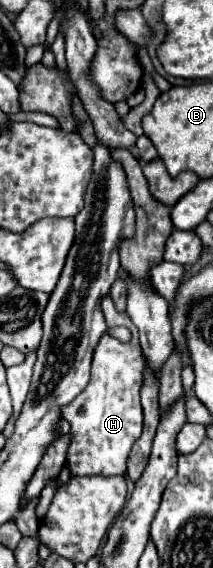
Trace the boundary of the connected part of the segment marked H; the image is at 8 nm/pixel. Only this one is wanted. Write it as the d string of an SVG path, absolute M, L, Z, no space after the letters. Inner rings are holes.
M104 296L100 310L106 318L106 326L126 326L132 332L130 342L120 342L108 332L102 334L94 348L90 382L84 392L80 392L70 404L60 408L60 416L70 422L70 444L66 450L66 466L72 476L122 476L126 474L126 458L132 444L142 434L142 406L140 406L140 386L144 356L138 344L138 330L128 318L128 314L118 314L114 310L112 298ZM84 408L80 414L78 410Z

